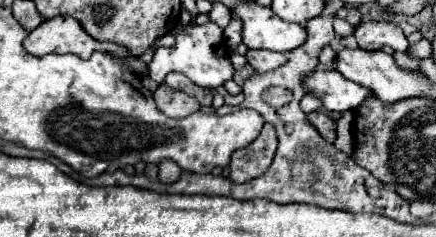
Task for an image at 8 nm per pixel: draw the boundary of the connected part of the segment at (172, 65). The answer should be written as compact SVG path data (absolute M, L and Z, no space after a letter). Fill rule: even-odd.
M206 22L206 24L190 24L190 28L174 28L172 30L174 36L174 46L170 48L158 48L154 52L154 60L150 62L150 78L156 80L158 84L164 82L166 74L170 72L182 72L186 74L194 84L202 86L202 88L218 88L222 86L226 80L230 80L234 76L234 66L230 62L228 52L218 43L223 41L223 29L216 26L214 22ZM215 47L219 47L216 48Z

